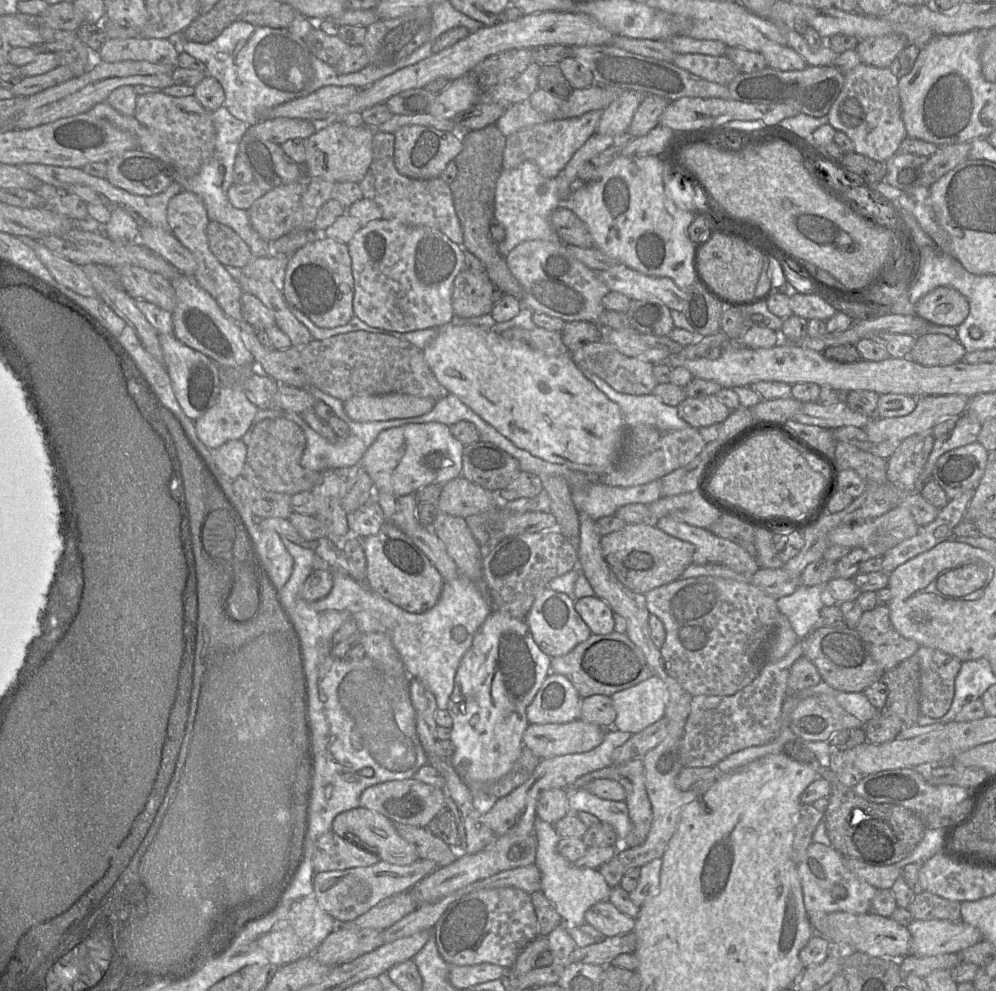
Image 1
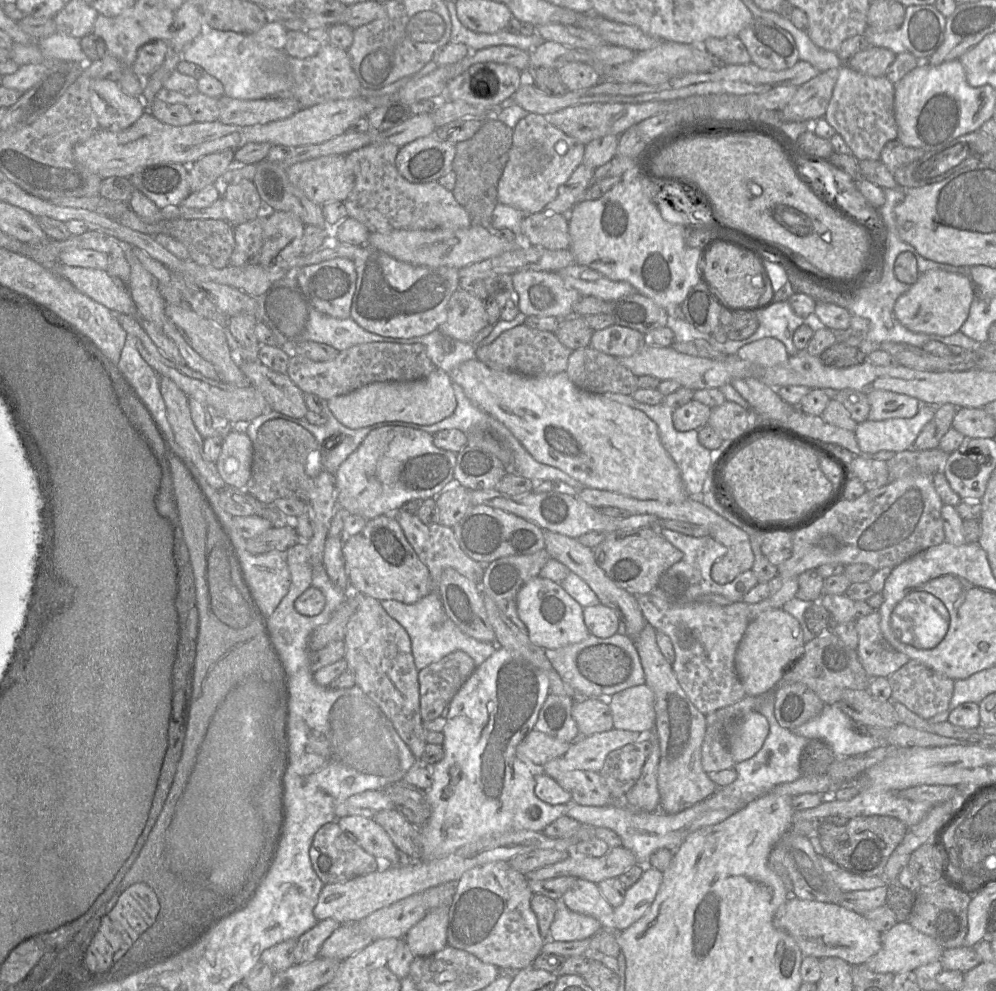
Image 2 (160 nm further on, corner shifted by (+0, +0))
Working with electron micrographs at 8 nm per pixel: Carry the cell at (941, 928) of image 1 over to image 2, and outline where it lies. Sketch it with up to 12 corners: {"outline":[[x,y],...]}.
{"outline":[[908,921],[881,933],[865,964],[897,974],[940,961],[943,948]]}

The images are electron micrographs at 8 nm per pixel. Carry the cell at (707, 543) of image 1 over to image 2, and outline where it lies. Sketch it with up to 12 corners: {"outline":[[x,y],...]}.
{"outline":[[658,529],[683,552],[649,593],[674,605],[721,595],[742,601],[752,569],[732,582],[711,577],[727,548],[711,536]]}

